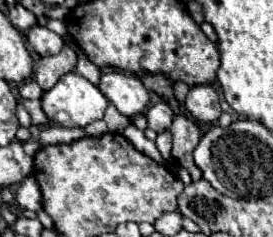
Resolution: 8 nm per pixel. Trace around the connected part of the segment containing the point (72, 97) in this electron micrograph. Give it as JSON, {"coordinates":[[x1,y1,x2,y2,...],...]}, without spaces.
{"coordinates":[[67,73,41,97,41,103,51,123,63,127,85,127,103,117,109,101,85,77]]}

